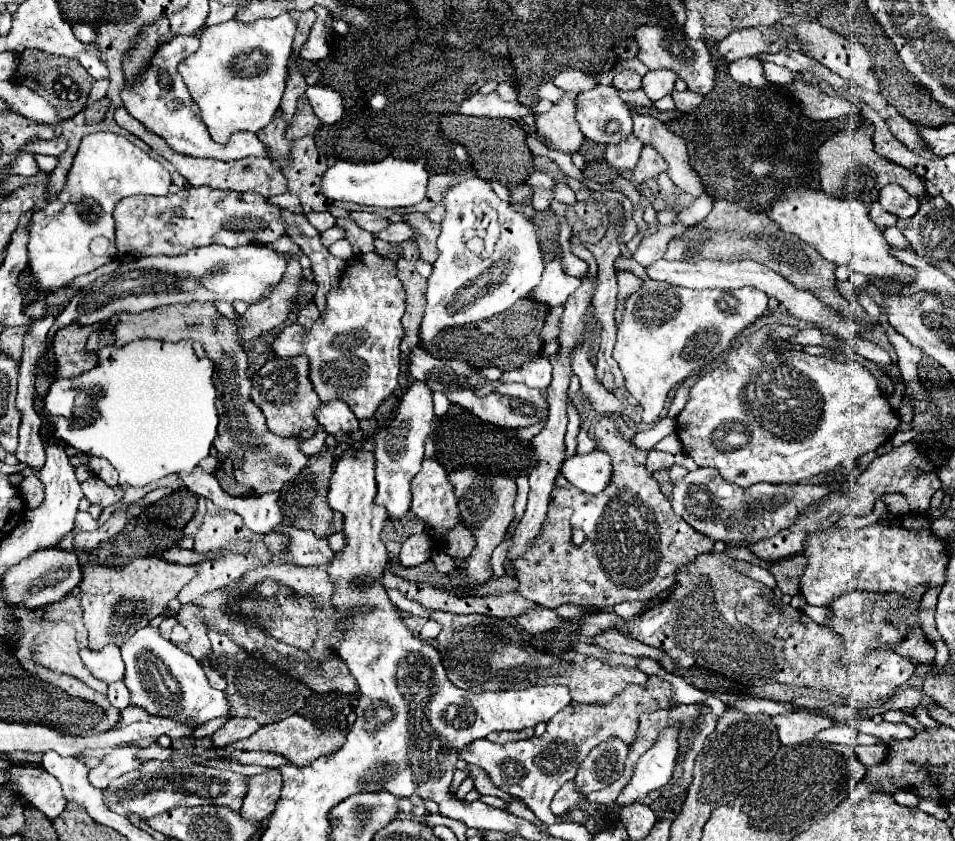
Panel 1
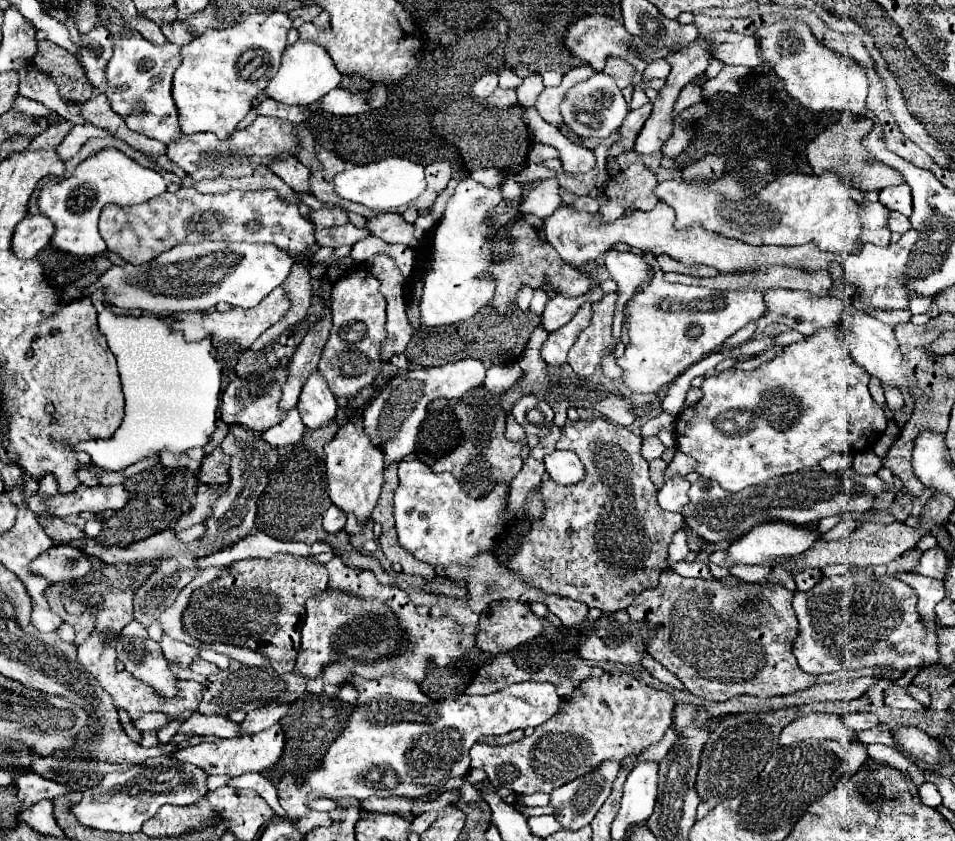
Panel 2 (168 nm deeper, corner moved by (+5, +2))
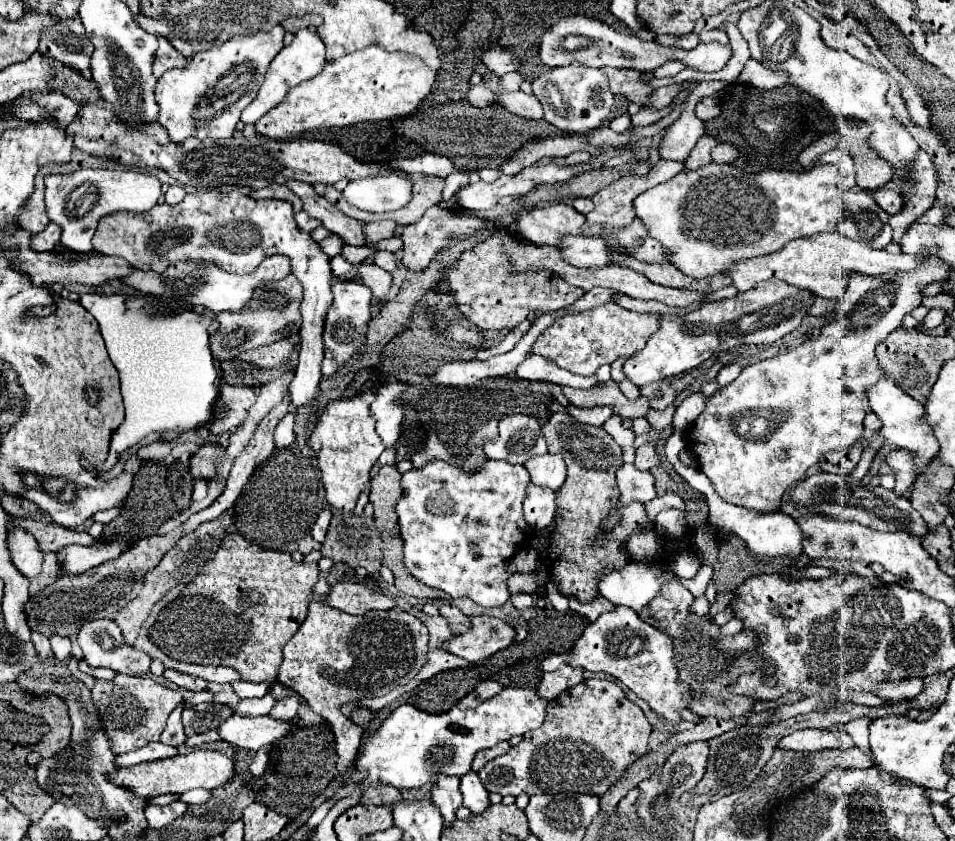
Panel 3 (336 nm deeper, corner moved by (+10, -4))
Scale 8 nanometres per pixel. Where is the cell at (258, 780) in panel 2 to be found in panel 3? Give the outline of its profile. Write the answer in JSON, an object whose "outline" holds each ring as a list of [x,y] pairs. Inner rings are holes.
{"outline":[[[190,790],[190,792],[184,792],[182,796],[178,796],[178,800],[184,800],[186,804],[202,804],[202,802],[206,802],[208,800],[208,796],[210,796],[210,792],[208,790]]]}

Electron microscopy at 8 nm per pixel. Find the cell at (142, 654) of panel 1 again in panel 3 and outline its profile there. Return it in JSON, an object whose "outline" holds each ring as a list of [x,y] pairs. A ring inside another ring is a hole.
{"outline":[[[112,618],[86,622],[78,632],[78,644],[90,666],[112,668],[128,676],[144,676],[148,672],[148,656],[124,644],[122,632]]]}

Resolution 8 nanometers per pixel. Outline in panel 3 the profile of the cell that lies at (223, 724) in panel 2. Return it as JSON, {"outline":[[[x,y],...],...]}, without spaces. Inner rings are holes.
{"outline":[[[232,714],[226,722],[220,724],[220,738],[232,746],[246,750],[260,750],[262,746],[278,742],[292,730],[290,722],[280,722],[272,716],[240,716]]]}

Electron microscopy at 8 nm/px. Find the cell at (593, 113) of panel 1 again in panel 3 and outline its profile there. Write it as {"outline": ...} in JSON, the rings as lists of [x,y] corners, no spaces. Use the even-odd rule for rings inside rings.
{"outline":[[[572,62],[562,68],[548,68],[532,80],[532,92],[544,106],[544,120],[568,132],[588,132],[598,128],[610,114],[614,96],[602,70]]]}

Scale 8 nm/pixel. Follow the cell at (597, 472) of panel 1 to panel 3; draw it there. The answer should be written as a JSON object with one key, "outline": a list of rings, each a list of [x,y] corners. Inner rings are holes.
{"outline":[[[560,454],[530,456],[524,466],[530,472],[532,482],[538,486],[548,486],[552,490],[558,490],[566,480],[566,464]]]}

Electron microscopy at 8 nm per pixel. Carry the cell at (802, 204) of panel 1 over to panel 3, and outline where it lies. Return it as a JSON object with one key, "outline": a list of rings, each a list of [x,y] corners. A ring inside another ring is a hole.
{"outline":[[[710,162],[698,170],[684,170],[668,182],[642,192],[634,200],[634,212],[648,234],[662,244],[672,266],[690,278],[712,278],[726,274],[734,262],[772,254],[790,240],[834,232],[838,220],[842,220],[842,192],[836,186],[836,174],[838,166],[834,164],[820,164],[804,172],[762,170],[748,174],[732,164]]]}

